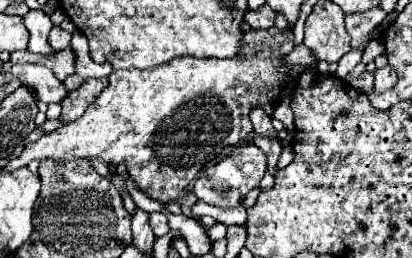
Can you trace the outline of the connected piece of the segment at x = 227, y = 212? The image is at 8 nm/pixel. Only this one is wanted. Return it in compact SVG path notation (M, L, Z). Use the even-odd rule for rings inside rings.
M198 201L198 203L192 207L192 213L194 213L194 215L212 216L216 221L223 223L227 228L233 224L245 225L247 221L247 209L243 205L231 209L222 209Z

